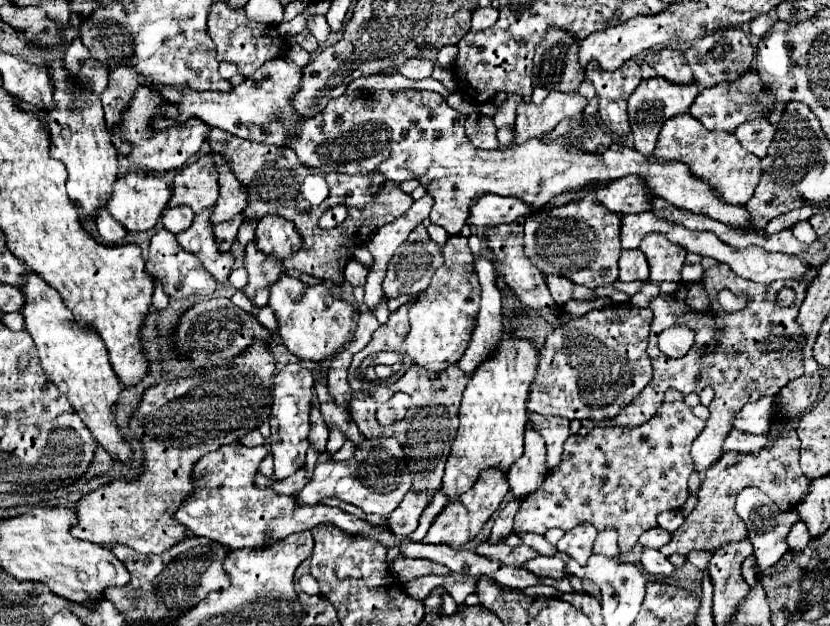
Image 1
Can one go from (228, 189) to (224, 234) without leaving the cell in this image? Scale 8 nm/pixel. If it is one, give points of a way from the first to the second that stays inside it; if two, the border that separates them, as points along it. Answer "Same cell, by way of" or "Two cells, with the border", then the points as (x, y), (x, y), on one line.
Two cells, with the border (212, 227), (215, 227), (217, 224), (221, 224), (221, 222), (227, 222), (227, 220), (231, 220), (233, 216), (242, 213)

